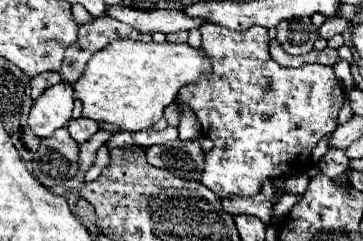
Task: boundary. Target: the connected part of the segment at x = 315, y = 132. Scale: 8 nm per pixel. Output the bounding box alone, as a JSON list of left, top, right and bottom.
[179,24,345,198]

